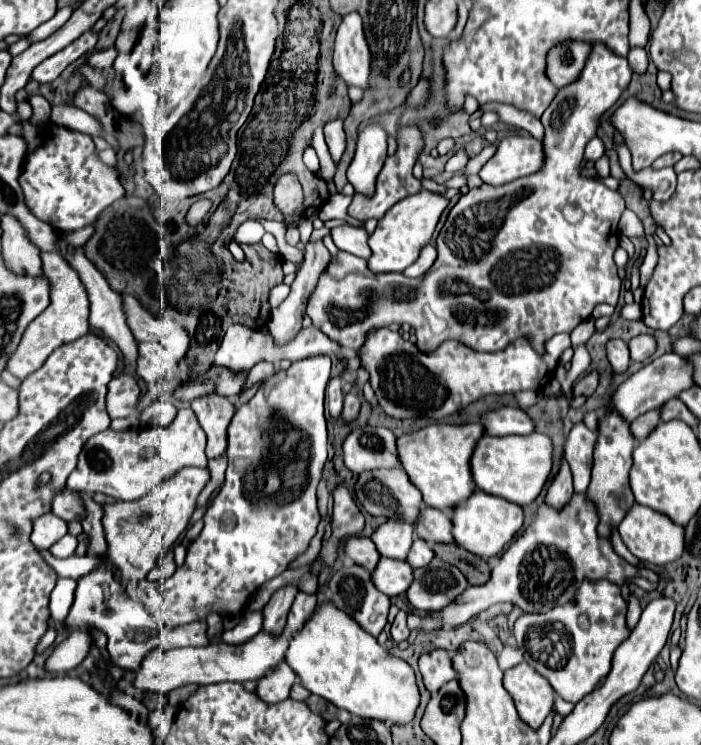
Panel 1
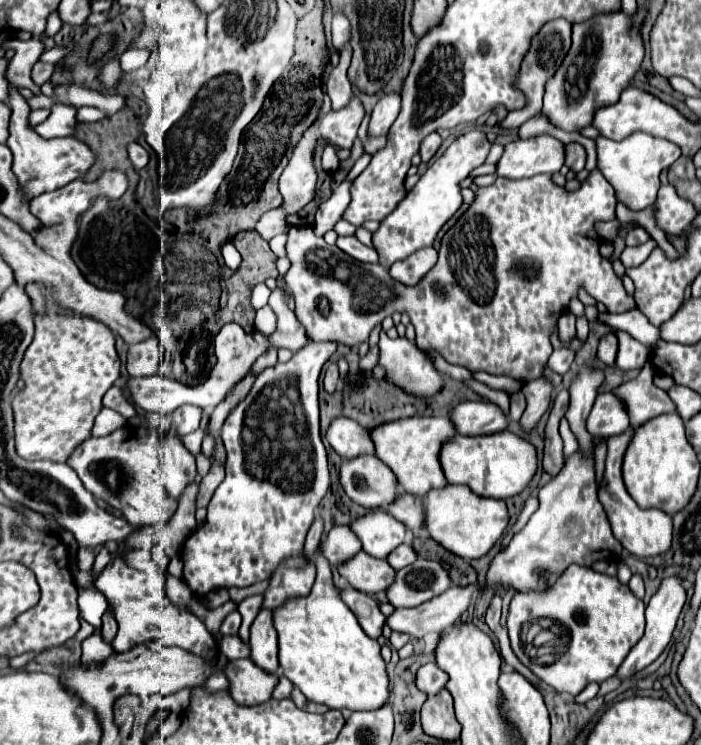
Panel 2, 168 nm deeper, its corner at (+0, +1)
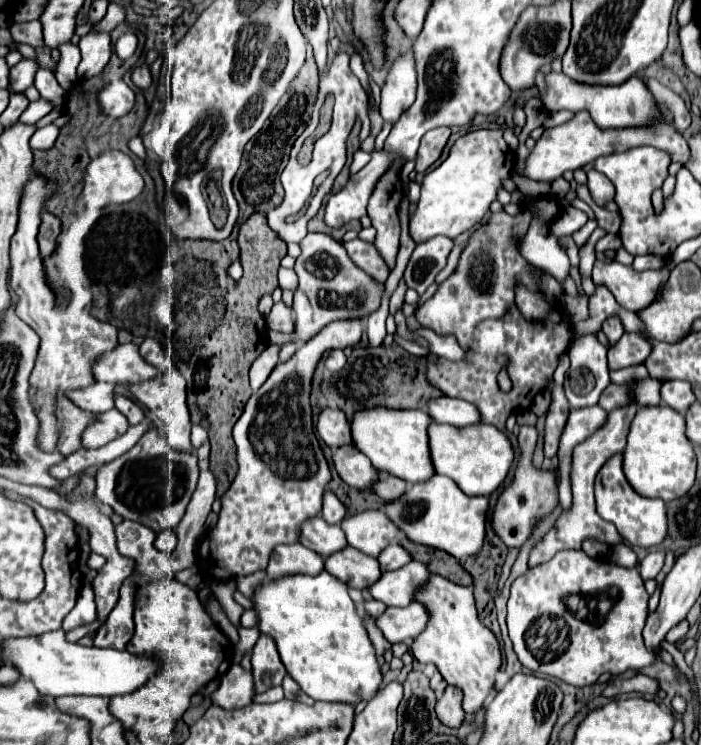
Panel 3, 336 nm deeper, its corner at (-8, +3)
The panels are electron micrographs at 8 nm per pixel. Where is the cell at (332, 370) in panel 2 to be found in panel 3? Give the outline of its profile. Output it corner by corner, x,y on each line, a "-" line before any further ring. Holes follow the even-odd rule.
333,350
333,352
329,352
327,354
327,358
325,358
325,368
329,370
329,372
341,372
341,368
347,364
347,358
345,358
345,354
341,352
341,350

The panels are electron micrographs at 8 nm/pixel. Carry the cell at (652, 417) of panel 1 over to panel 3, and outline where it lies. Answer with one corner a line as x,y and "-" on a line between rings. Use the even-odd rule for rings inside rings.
615,454
601,470
595,480
595,500
597,500
597,512
603,520
613,522
617,532
633,546
651,548
659,546
667,538
667,506
663,500
649,500
639,496
631,484
627,482
623,474
623,456

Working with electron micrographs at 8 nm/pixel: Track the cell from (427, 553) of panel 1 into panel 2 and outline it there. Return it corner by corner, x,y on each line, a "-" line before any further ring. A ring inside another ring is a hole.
403,542
401,546
397,546
397,550
393,550
393,554
389,554
389,558
387,558
389,566
393,566
395,570
401,570
401,568
409,566
409,562
415,562
415,560
417,560
417,554
409,542

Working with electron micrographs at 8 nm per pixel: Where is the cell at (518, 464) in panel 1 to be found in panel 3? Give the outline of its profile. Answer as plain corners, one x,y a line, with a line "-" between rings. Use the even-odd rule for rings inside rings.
433,422
429,426
429,448
431,448
431,456
433,456
433,464
437,468
437,474
449,476
451,480
455,480
455,484
469,496
491,496
495,490
499,490
499,486
507,480
507,472
513,466
515,460
515,450
509,442
509,438
505,436
505,432
501,432
499,428
491,426
491,424
477,424
473,428
453,428
449,424
439,424

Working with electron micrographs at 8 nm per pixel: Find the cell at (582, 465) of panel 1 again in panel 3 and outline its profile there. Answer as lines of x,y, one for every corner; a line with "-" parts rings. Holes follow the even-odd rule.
587,334
573,342
569,358
571,366
565,376
565,394
571,408
597,404
601,392
611,384
607,348
593,334

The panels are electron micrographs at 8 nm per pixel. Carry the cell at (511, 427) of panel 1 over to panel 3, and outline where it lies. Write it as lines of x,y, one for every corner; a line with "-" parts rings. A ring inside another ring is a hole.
441,396
437,400
431,400
427,412
435,422
451,424
457,428
481,424
481,412
477,410
477,406
459,398

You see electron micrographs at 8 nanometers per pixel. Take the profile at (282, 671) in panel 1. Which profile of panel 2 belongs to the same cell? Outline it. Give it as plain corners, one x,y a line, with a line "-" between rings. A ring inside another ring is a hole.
249,658
229,660
223,668
223,674
229,680
231,698
241,706
267,702
277,684
277,676
263,672

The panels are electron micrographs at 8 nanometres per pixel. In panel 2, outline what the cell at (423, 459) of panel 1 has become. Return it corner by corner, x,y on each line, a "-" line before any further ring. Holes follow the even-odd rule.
401,418
397,422
387,422
375,428
369,428
369,438
373,438
375,444
375,456
385,462
393,474
397,476
397,482
407,494
423,498
429,490
441,488
447,484
441,464
439,464
439,450
443,440
455,436
455,428
451,420
445,418

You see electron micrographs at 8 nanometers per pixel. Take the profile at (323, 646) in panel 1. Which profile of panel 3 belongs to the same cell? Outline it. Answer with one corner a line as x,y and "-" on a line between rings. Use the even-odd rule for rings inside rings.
323,570
319,576
301,576
301,574
297,574
297,576
289,576
289,578
281,578
281,580
271,580
265,586
259,586
257,592
255,592
255,596
253,596
253,602
255,602
255,610
259,612
259,626
257,628
261,632
265,632
265,634
269,634
269,636
275,638
281,662
285,664
287,672
303,688
303,692
309,694
313,700
317,700
317,702
343,702
343,704
353,704
355,706
355,704
361,702
361,698
363,700
371,700
379,692
379,686
383,682
381,664
377,662
377,654
375,654
375,648
373,648
373,644
369,640
369,634
367,634
365,626
363,626
363,618
357,614
355,604
353,604
353,600
347,594
347,584
345,582
341,582
339,578
335,578
333,574
329,574
327,570

